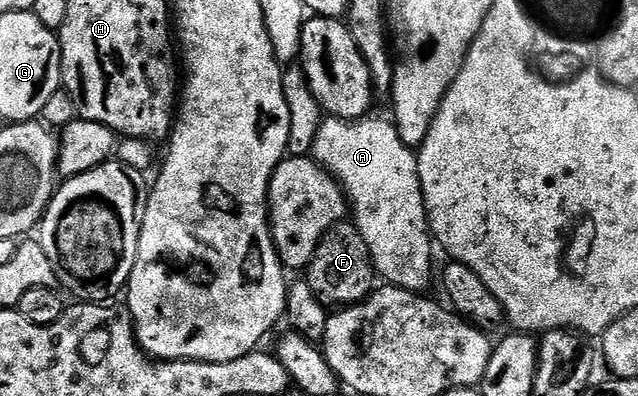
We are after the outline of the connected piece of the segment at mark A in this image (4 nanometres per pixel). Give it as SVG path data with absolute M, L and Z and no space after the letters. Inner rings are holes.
M365 118L361 121L323 119L315 138L313 159L340 181L349 198L353 221L371 252L373 267L387 283L408 291L422 292L432 276L432 248L434 238L425 208L417 153L402 142L395 125L382 120Z

